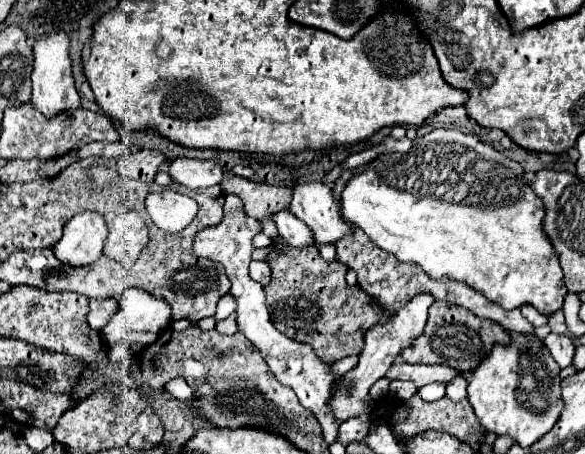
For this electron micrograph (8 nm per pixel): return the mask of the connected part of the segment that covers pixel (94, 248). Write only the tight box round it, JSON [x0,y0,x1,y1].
[55,211,109,265]

